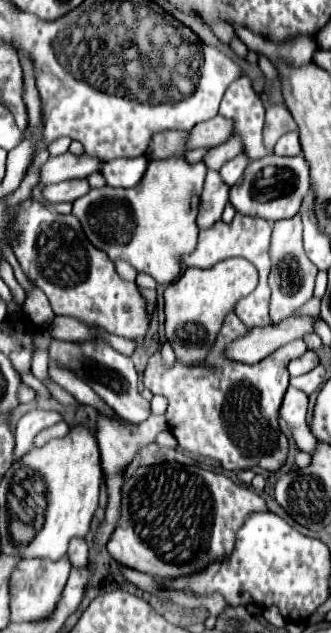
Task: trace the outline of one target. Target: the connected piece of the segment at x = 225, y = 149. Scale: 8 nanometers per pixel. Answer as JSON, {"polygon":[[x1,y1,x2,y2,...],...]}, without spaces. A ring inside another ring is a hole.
{"polygon":[[229,138,227,142,209,148,207,154,203,156,203,162,211,170,219,170,225,162,229,162,231,158,235,158,237,154,239,154,239,140,231,140]]}

